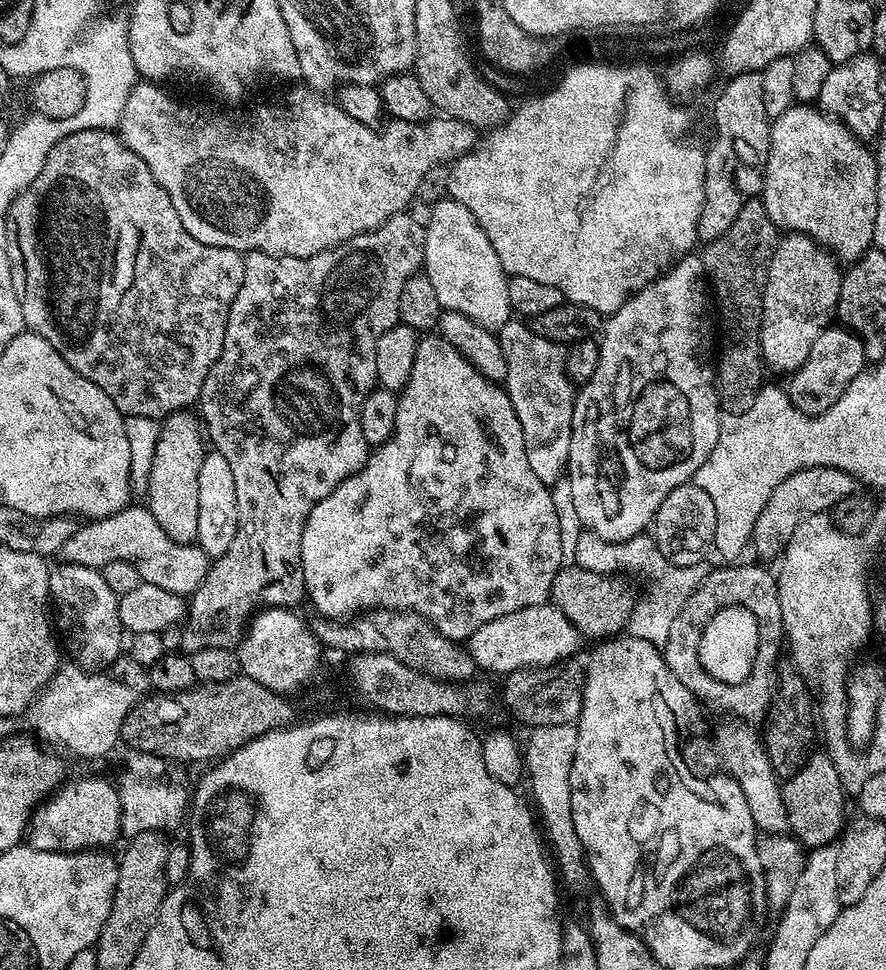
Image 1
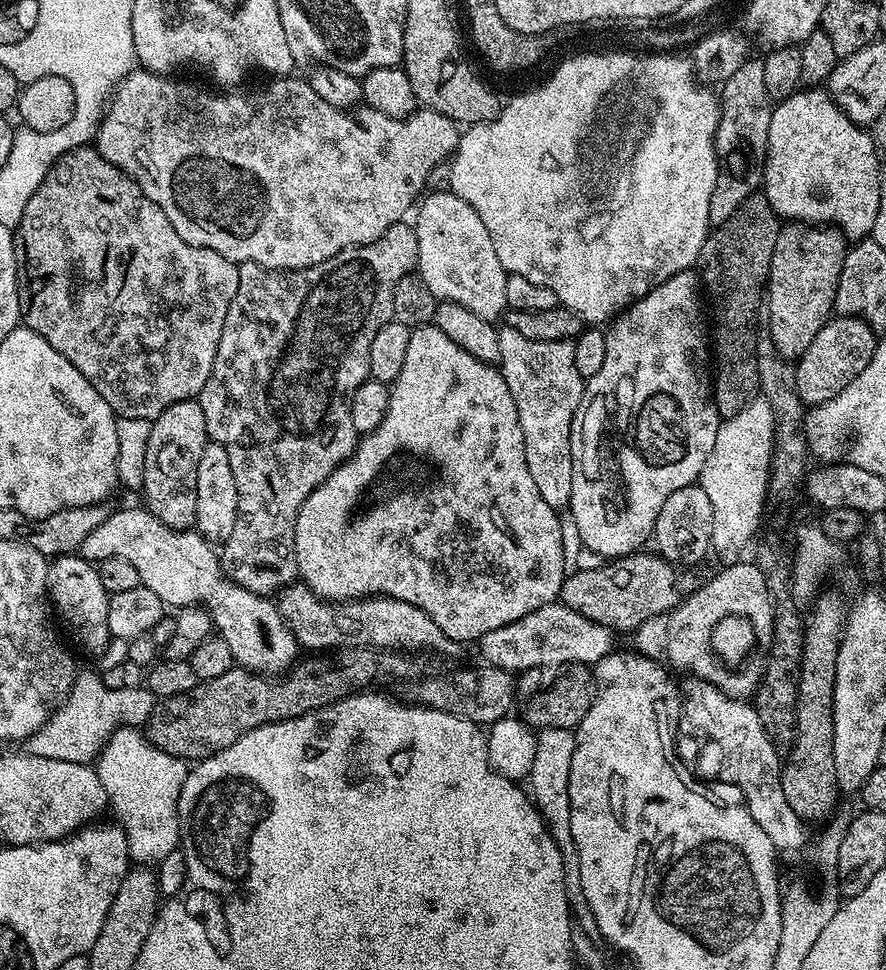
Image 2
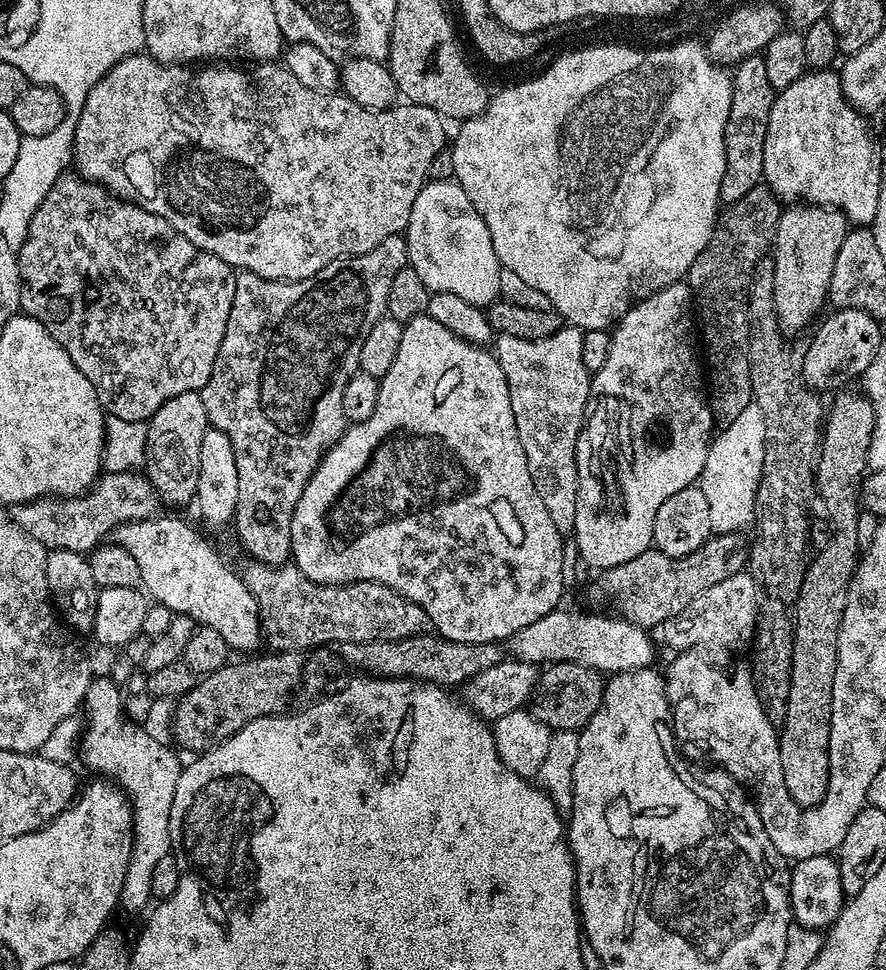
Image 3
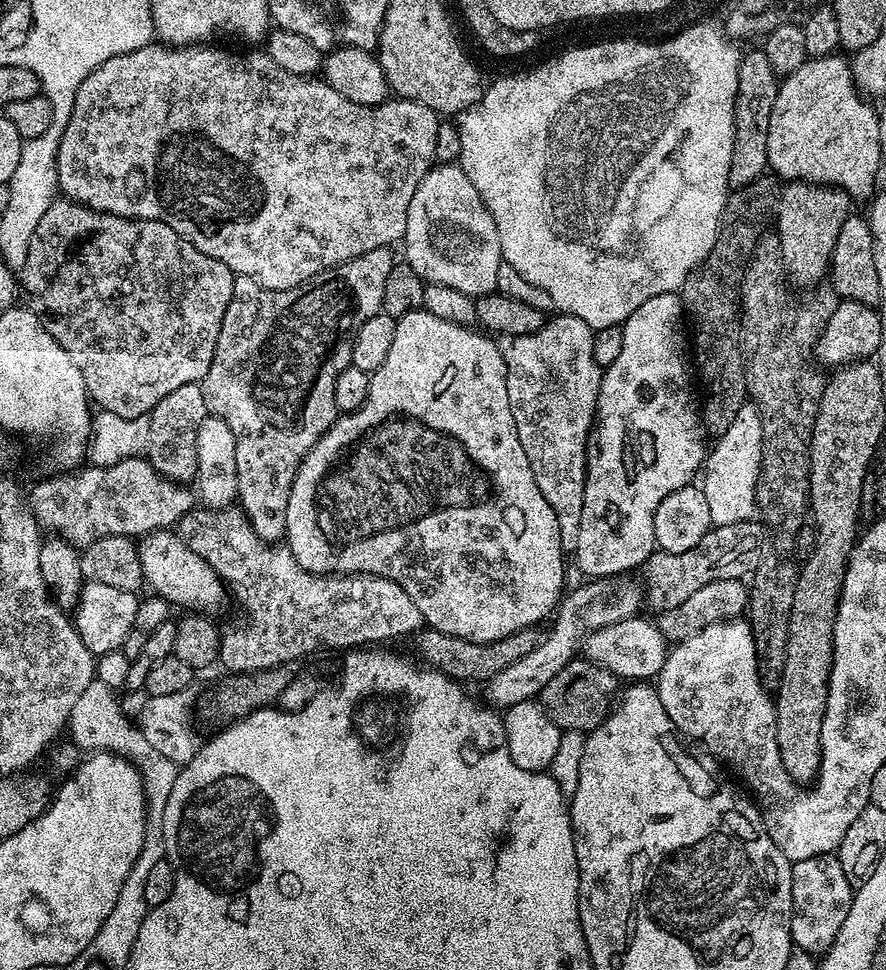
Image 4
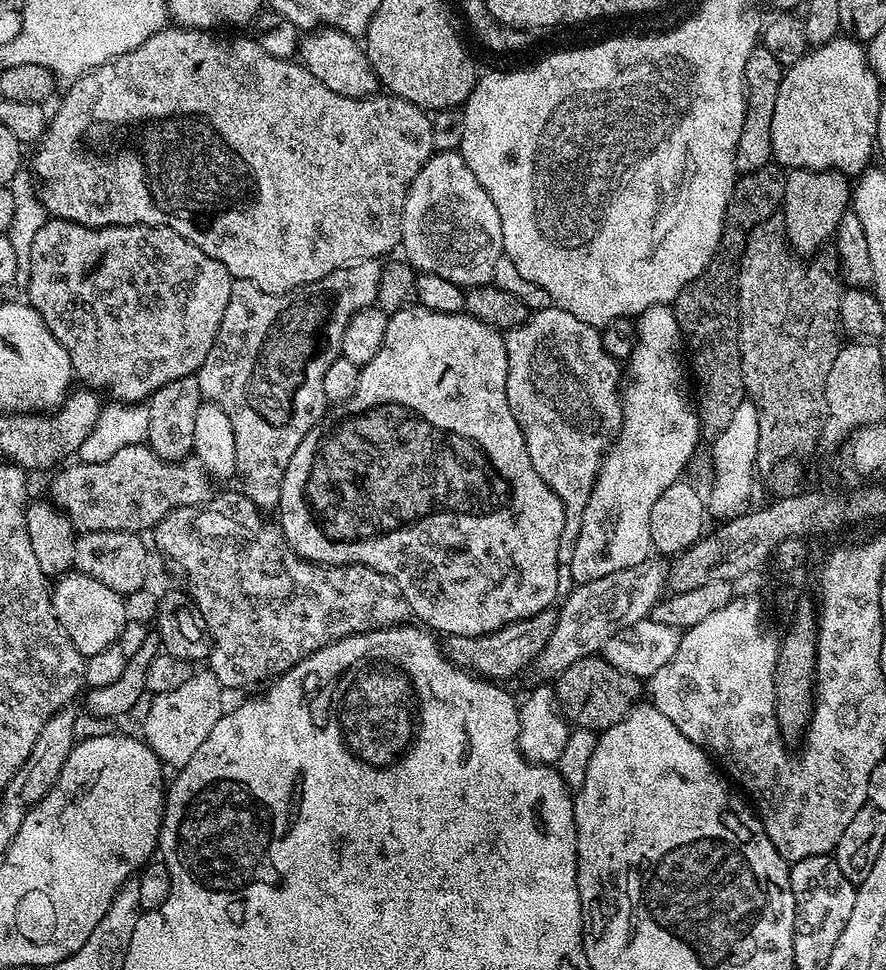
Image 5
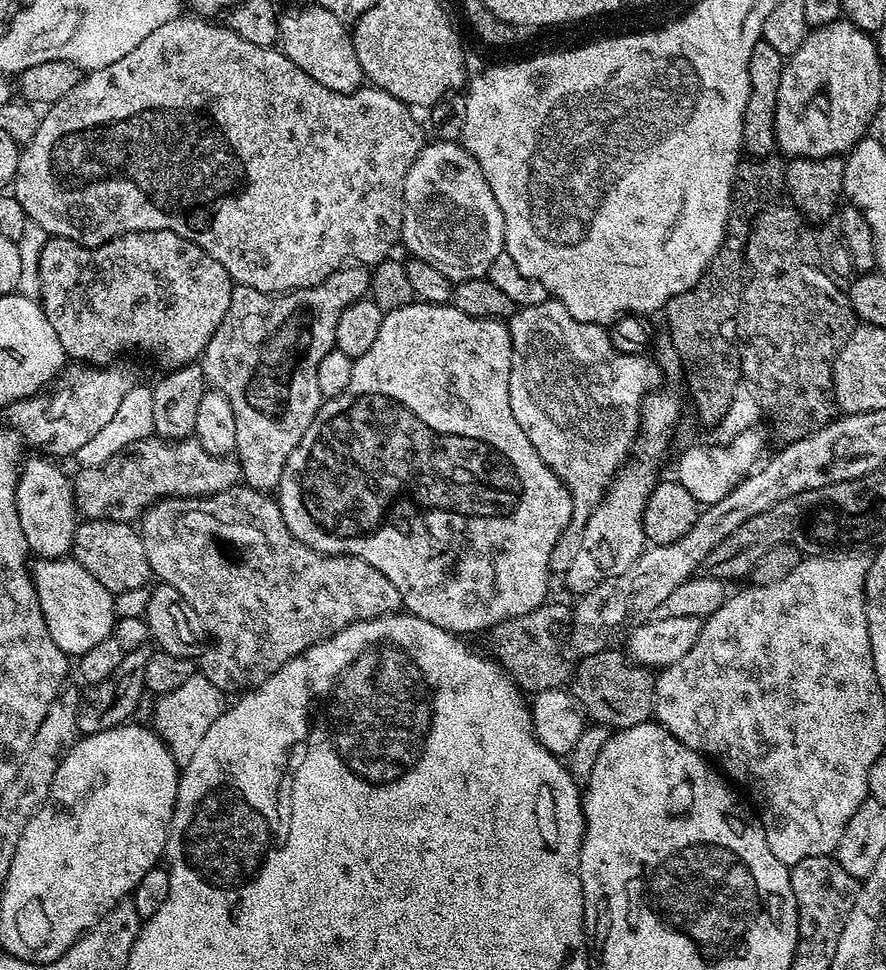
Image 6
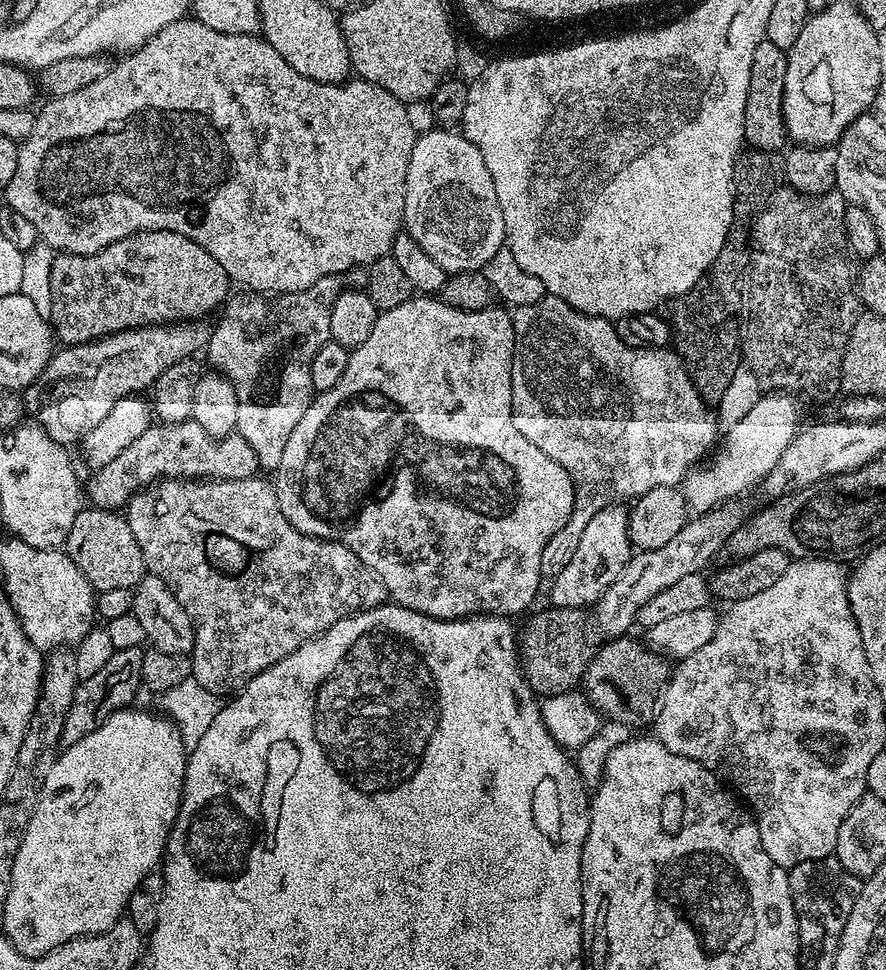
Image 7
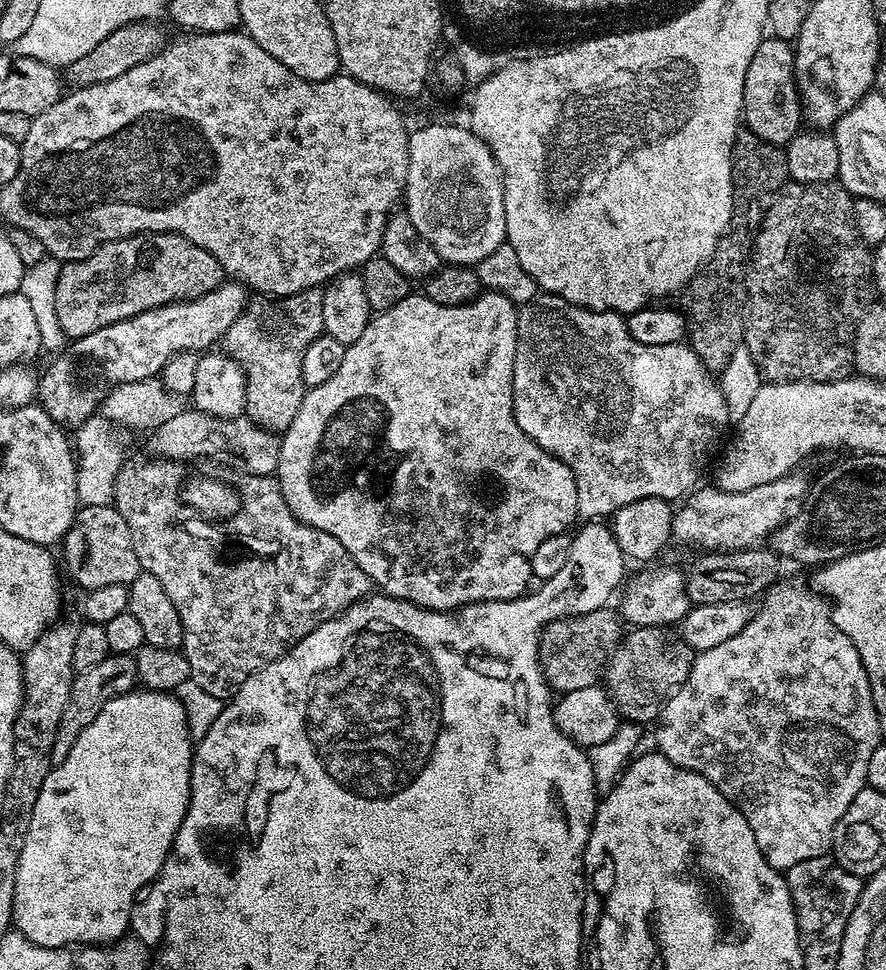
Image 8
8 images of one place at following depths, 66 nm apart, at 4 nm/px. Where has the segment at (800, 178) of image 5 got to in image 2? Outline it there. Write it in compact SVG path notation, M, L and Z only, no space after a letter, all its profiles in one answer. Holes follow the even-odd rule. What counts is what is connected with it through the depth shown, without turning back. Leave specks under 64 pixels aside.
M788 222L781 227L766 285L768 336L776 355L795 361L814 342L818 330L833 319L838 274L849 247L844 233L831 226Z

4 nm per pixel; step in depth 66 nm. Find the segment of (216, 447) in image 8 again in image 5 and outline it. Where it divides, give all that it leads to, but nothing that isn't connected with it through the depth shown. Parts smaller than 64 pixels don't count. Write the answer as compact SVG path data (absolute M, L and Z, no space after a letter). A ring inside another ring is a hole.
M147 443L126 446L106 462L72 463L55 473L50 500L66 513L77 533L126 530L144 534L147 528L155 529L166 514L179 508L199 508L214 495L214 481L199 460L164 460Z

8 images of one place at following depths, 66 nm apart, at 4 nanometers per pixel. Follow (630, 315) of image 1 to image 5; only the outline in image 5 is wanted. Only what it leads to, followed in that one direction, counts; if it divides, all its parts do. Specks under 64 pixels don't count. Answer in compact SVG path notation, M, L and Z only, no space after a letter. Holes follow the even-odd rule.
M655 304L635 317L635 321L636 345L632 357L626 361L626 372L632 375L632 381L629 384L627 381L622 388L624 425L607 449L596 475L590 502L586 502L586 514L582 514L582 530L578 534L570 565L576 584L594 582L594 578L606 578L606 574L614 574L614 570L638 566L638 562L653 555L650 510L654 510L658 494L685 475L688 459L702 444L700 418L690 403L689 393L688 396L684 393L687 388L689 391L690 376L686 371L686 338L680 332L675 307L672 304Z

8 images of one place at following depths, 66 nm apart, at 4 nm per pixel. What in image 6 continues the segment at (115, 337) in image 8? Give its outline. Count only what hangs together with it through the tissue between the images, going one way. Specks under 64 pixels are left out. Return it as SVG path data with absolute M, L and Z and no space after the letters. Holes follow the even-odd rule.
M83 362L65 363L64 369L56 375L56 379L52 381L47 390L7 405L7 427L14 430L21 441L25 440L26 443L33 444L36 447L33 449L39 450L45 457L75 457L76 452L82 450L82 445L90 442L90 438L94 438L94 434L98 434L98 430L102 430L102 426L106 426L110 418L114 418L114 413L118 411L122 398L126 398L126 394L130 394L130 390L137 387L135 370L120 363L124 362L113 362L103 366Z

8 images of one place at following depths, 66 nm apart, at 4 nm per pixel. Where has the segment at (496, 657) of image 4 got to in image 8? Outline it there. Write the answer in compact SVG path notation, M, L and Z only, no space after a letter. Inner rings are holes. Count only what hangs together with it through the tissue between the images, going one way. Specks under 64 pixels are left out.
M605 606L587 612L584 616L567 616L561 620L552 620L544 627L544 633L540 636L540 668L544 671L544 681L553 693L563 694L570 690L586 690L586 686L597 686L601 683L604 670L622 639L622 620L611 607Z

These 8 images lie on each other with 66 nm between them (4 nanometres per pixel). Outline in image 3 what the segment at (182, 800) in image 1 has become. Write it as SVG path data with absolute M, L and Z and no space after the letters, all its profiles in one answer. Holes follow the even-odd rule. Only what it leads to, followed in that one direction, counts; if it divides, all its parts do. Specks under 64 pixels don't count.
M97 675L93 679L86 701L86 708L92 713L83 725L78 756L84 759L85 766L92 774L99 774L116 784L132 804L132 853L119 907L128 912L143 913L152 900L150 877L159 860L172 852L170 805L174 803L174 790L178 787L182 760L176 757L175 747L152 738L143 723L128 719L125 697L120 696L120 692L121 685L114 683L107 675Z

